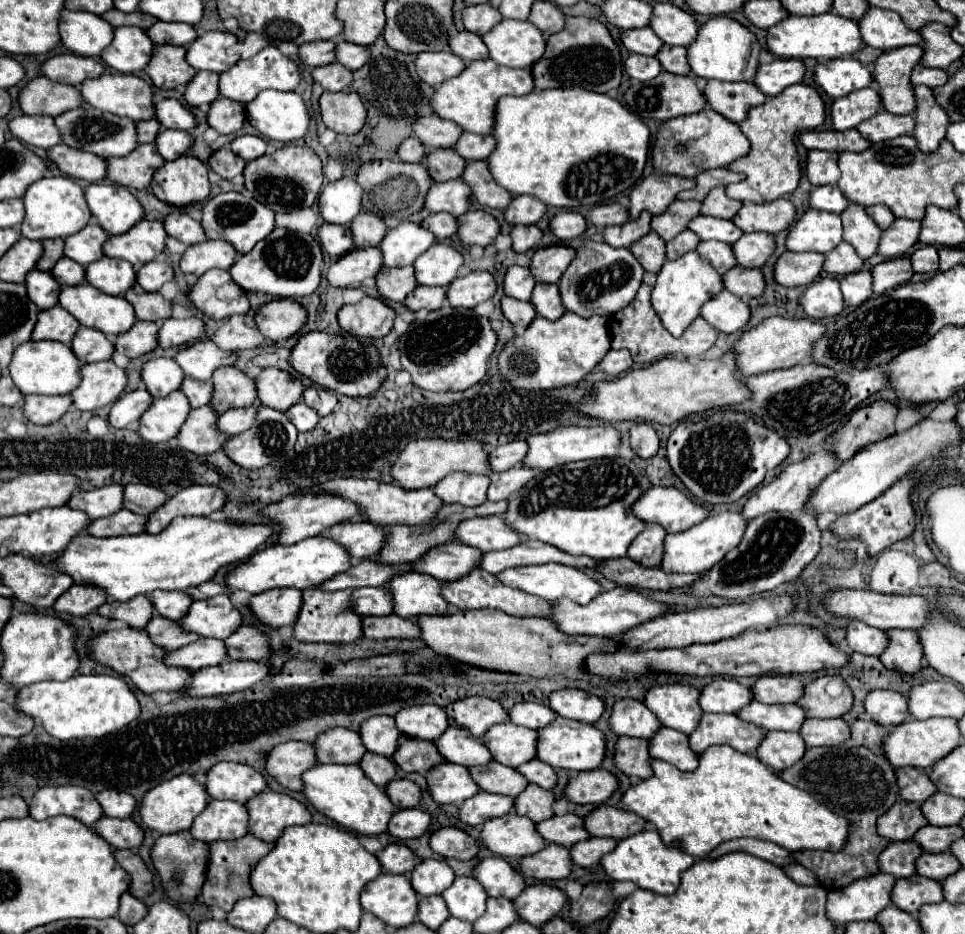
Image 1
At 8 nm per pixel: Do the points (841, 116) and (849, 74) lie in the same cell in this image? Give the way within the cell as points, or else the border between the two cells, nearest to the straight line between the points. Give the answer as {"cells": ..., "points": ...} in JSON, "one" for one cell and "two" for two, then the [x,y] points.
{"cells":"two","points":[[832,100],[849,95],[852,91],[874,85]]}

